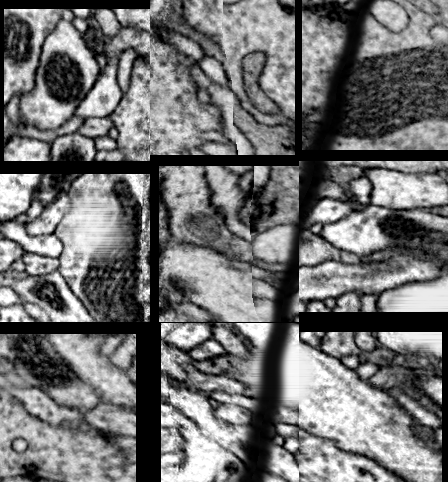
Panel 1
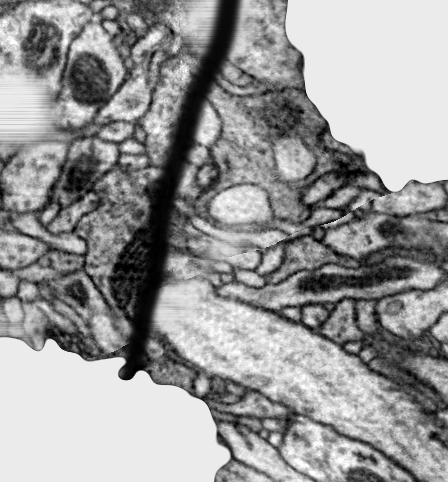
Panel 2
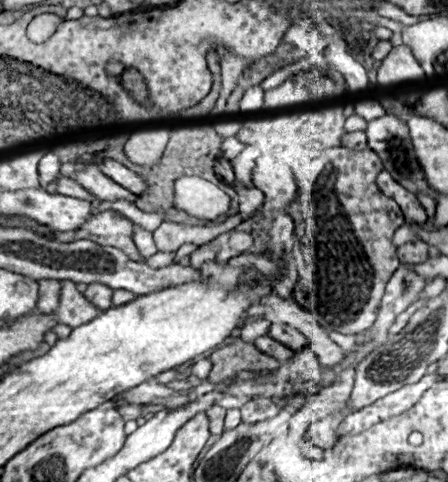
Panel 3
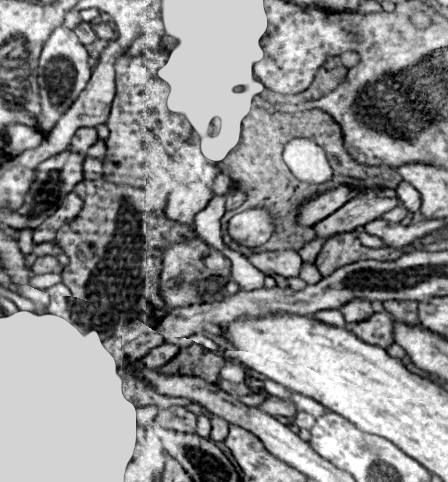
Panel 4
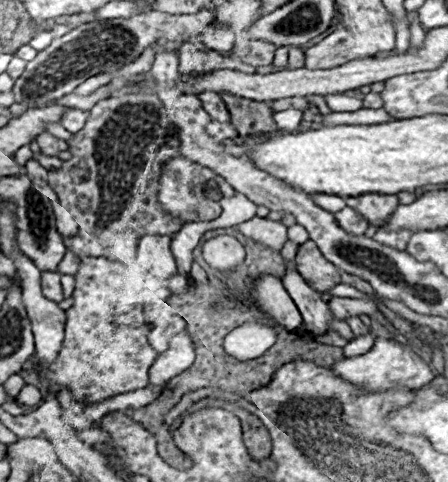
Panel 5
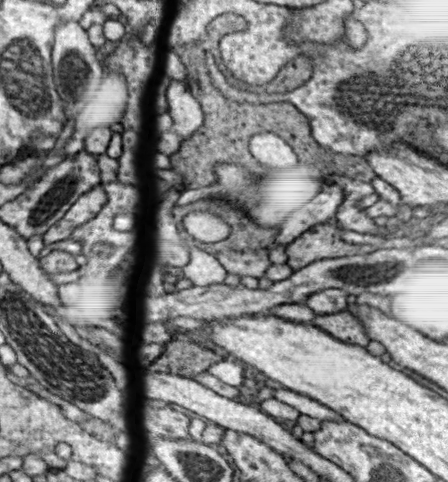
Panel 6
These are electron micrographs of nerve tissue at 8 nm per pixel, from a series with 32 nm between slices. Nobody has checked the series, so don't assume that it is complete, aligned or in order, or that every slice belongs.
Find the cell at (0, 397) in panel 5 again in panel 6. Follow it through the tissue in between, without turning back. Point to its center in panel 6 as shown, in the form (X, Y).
(90, 18)

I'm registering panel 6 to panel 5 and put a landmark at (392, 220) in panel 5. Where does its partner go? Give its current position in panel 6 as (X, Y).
(369, 321)

